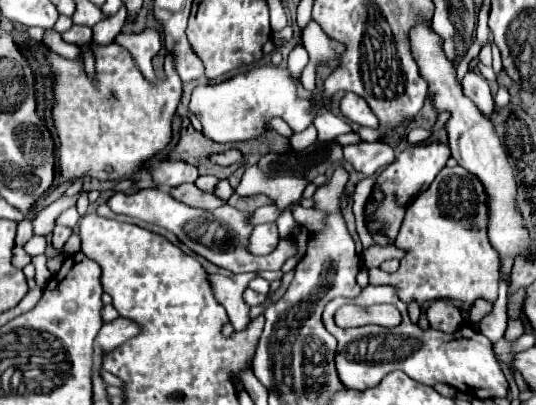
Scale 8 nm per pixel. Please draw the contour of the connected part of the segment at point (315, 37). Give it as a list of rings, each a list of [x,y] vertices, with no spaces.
[[[311,21],[305,31],[303,31],[303,45],[309,53],[309,63],[301,73],[301,81],[303,85],[307,85],[307,89],[315,87],[315,77],[317,77],[317,67],[329,61],[339,61],[341,55],[345,53],[345,45],[339,41],[333,41],[319,23]]]

